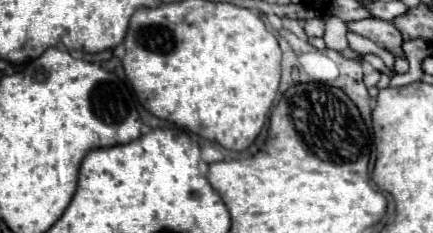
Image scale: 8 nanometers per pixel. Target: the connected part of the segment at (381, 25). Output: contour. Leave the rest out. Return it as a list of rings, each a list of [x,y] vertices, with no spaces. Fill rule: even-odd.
[[[366,17],[360,21],[350,21],[350,23],[346,23],[346,27],[366,39],[372,39],[380,47],[394,51],[394,55],[402,55],[402,37],[390,21]]]

